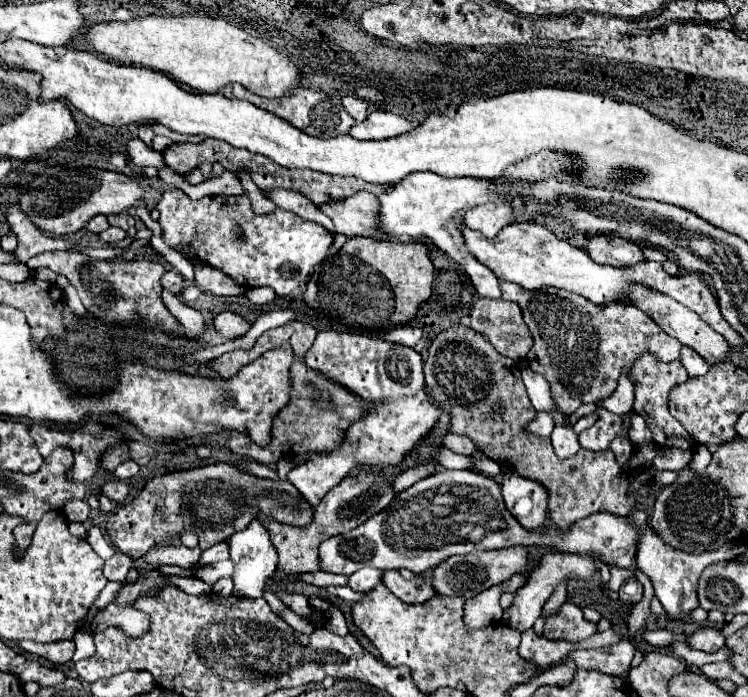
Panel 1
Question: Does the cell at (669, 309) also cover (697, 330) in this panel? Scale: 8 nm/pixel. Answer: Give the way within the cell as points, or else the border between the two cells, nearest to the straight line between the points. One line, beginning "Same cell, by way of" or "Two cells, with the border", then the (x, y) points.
Same cell, by way of (684, 318)

